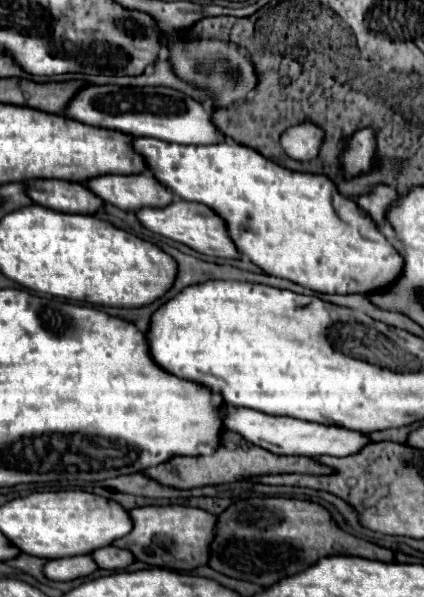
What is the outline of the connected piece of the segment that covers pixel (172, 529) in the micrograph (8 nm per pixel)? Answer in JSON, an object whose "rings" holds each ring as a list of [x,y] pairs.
{"rings":[[[144,506],[144,508],[134,508],[130,510],[130,518],[132,518],[132,532],[124,536],[126,544],[132,546],[124,546],[128,548],[134,558],[138,562],[146,562],[148,566],[156,566],[156,568],[170,568],[170,570],[194,570],[202,564],[206,564],[208,560],[208,546],[210,540],[214,536],[214,524],[216,524],[216,516],[200,510],[200,508],[192,508],[192,506]]]}

